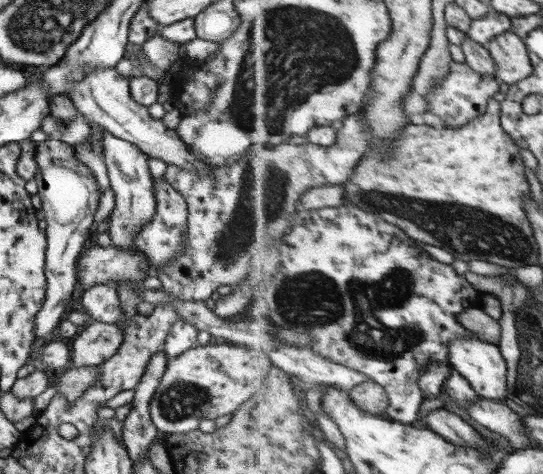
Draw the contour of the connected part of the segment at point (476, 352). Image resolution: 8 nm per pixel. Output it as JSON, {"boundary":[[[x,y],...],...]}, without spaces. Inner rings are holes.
{"boundary":[[[472,337],[454,339],[450,343],[450,361],[452,367],[466,376],[480,396],[503,403],[509,399],[511,393],[509,365],[498,344],[486,342],[480,338],[472,339]]]}

